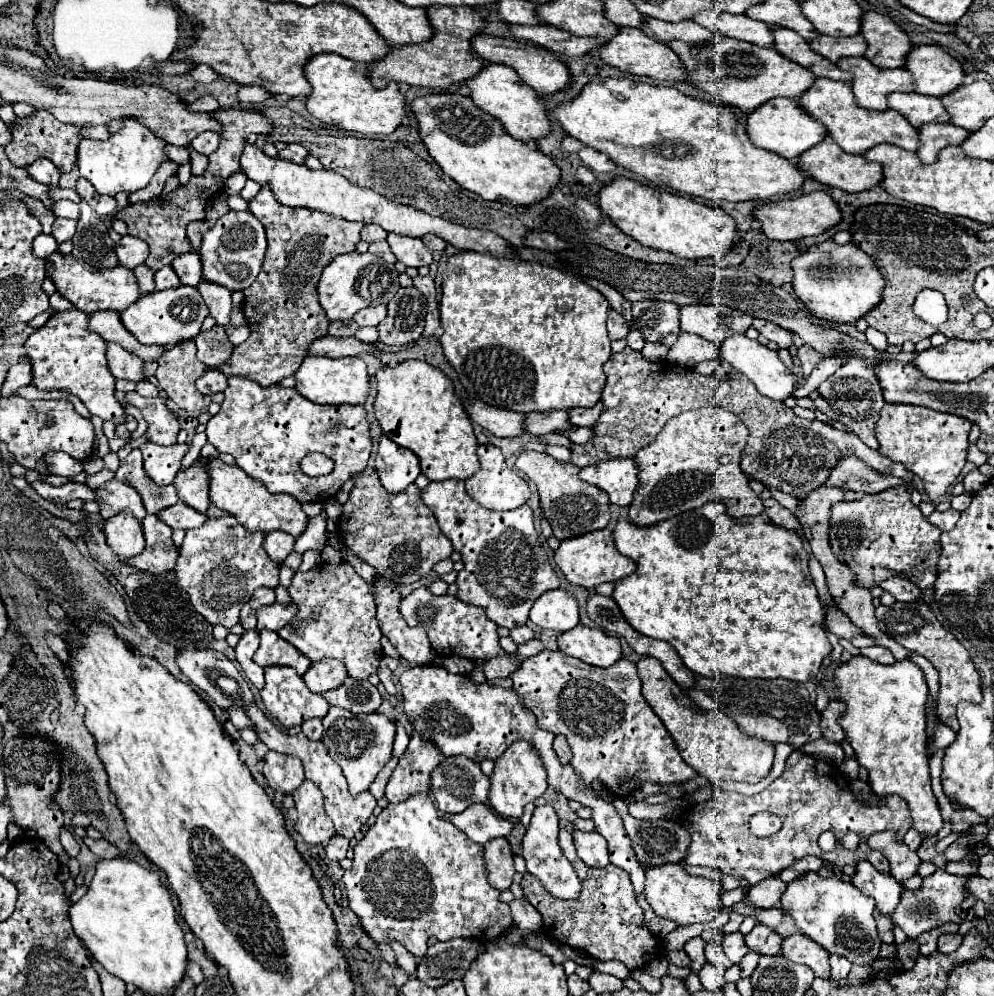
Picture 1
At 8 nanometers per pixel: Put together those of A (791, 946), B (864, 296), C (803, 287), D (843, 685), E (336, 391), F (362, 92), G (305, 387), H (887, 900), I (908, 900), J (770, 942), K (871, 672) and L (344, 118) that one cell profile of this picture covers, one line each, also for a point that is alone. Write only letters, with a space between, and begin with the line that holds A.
A
B C
D K
E G
F L
H
I
J

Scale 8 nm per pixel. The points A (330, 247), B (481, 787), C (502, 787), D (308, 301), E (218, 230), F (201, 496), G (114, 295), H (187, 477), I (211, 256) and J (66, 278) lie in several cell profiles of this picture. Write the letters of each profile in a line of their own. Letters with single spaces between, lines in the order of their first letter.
A D
B
C
E I
F H
G J

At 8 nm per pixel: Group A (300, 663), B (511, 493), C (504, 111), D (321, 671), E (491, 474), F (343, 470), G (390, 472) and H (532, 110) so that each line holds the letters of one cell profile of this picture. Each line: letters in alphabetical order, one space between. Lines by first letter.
A
B E
C H
D
F
G

